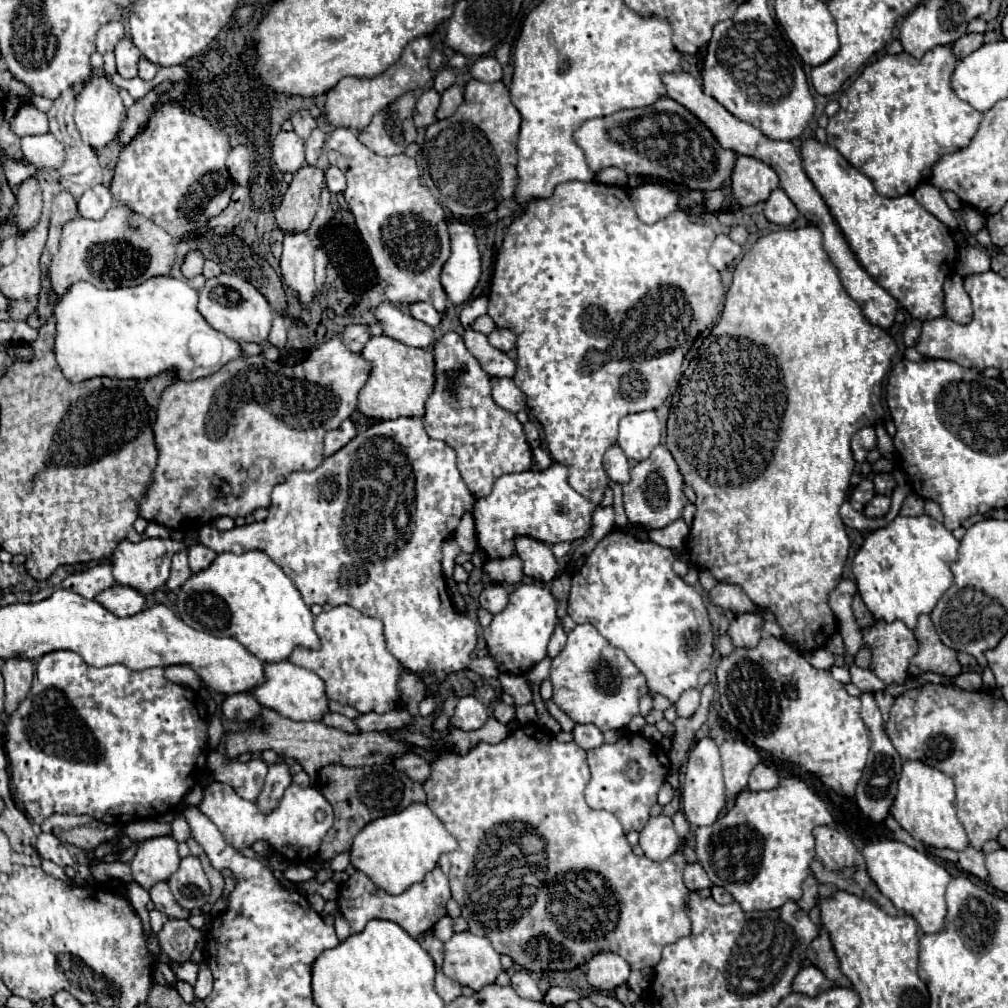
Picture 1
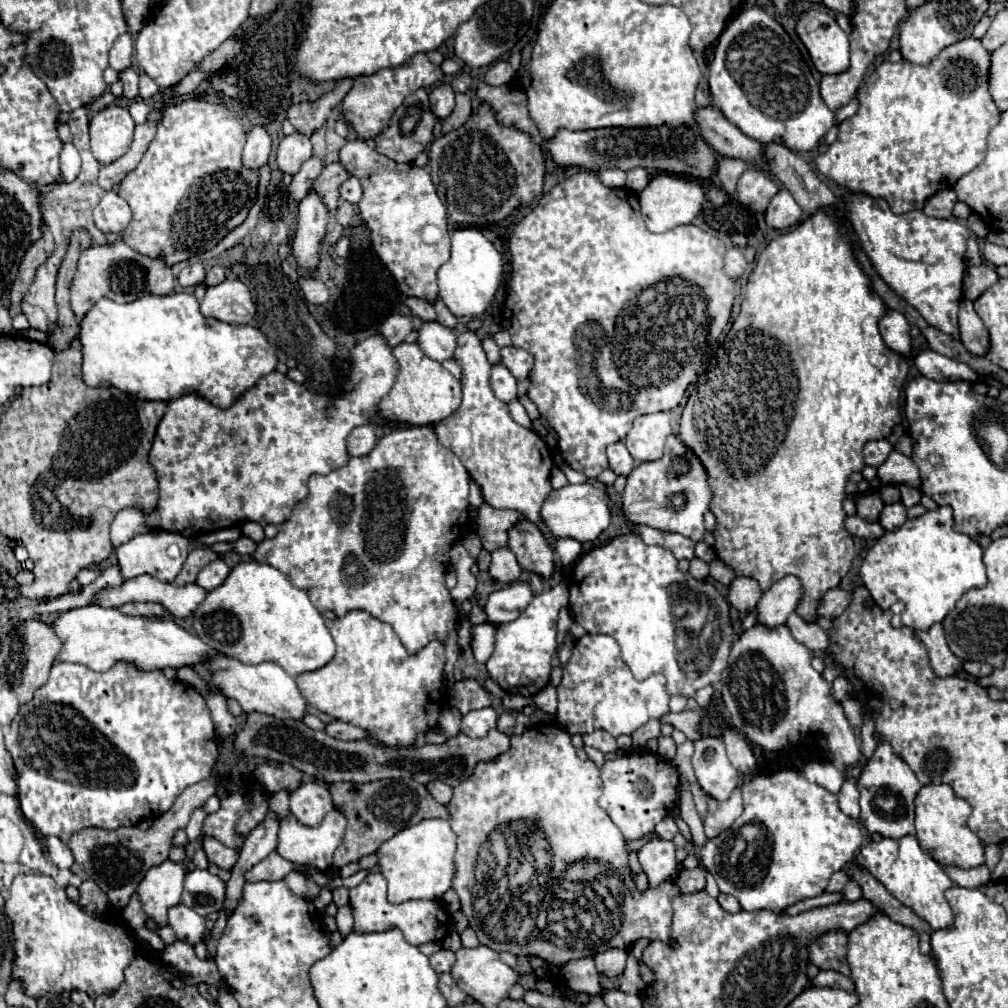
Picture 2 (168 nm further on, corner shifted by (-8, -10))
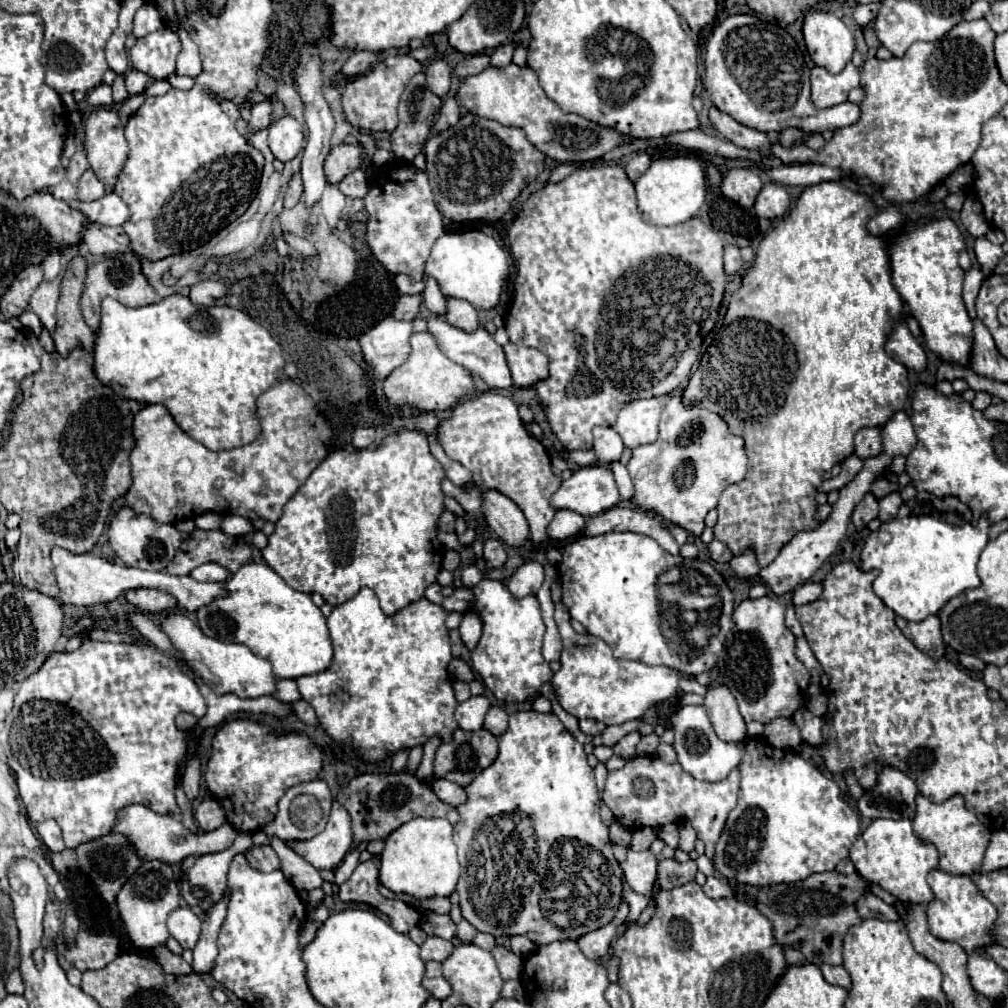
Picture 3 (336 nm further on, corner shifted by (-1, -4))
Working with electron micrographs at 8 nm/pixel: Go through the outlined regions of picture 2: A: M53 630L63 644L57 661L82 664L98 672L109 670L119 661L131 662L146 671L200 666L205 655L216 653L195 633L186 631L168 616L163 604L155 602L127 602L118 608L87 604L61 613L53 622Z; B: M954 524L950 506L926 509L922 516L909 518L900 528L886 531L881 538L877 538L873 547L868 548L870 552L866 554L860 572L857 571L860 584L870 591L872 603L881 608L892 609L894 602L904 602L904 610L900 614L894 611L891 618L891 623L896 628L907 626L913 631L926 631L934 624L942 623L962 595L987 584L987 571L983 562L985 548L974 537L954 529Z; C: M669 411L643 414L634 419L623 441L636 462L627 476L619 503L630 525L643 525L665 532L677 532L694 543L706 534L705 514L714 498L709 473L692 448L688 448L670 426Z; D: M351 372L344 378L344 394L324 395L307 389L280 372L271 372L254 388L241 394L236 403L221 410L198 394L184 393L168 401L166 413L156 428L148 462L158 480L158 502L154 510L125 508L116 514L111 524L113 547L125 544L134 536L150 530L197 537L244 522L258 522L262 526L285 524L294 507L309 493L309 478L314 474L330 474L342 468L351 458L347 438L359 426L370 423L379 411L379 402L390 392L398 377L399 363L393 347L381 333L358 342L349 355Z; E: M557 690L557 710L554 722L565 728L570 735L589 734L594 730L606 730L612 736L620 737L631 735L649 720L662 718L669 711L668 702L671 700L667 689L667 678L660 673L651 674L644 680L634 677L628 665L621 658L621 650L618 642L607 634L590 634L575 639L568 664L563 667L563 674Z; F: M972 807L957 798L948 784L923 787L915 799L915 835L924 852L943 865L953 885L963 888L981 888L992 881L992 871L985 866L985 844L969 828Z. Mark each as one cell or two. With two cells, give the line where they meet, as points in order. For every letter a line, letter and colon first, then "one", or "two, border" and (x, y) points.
A: two, border (117, 609), (128, 615), (145, 617), (167, 616)
B: one
C: two, border (674, 432), (666, 438), (660, 457), (636, 463)
D: one
E: one
F: two, border (984, 864), (982, 863), (969, 869), (956, 865), (943, 865)

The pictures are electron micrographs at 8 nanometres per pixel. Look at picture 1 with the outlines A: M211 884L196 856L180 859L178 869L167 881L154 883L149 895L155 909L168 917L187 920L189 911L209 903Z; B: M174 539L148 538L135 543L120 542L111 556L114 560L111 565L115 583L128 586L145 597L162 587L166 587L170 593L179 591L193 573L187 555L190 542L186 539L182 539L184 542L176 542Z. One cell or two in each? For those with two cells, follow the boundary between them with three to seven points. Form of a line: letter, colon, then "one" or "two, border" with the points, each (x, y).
A: two, border (167, 881), (167, 886), (174, 900), (188, 911)
B: two, border (187, 549), (180, 549), (170, 559), (165, 586)

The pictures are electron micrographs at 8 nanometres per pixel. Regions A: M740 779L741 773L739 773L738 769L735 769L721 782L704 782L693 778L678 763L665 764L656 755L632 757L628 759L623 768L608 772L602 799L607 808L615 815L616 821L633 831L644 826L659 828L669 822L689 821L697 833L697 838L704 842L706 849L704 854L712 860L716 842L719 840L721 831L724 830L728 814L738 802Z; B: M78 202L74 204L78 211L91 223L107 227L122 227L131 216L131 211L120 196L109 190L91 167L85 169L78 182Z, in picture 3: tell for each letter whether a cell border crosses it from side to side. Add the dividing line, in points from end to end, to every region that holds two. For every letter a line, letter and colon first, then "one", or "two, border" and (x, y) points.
A: one
B: two, border (109, 190), (96, 199), (78, 201)

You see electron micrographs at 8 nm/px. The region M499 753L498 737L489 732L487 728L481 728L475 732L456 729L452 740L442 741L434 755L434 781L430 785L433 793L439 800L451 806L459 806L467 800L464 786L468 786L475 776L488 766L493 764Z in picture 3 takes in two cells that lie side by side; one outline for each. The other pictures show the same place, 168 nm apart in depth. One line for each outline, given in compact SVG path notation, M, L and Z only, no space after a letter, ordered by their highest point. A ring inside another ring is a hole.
M481 728L481 730L475 732L456 729L454 735L452 735L452 740L442 741L435 752L433 762L434 779L443 778L462 787L468 786L479 772L493 764L498 753L498 737L495 737L487 728Z
M443 778L434 779L430 787L439 800L451 806L459 806L459 804L463 804L467 800L464 787L449 782L449 780Z

